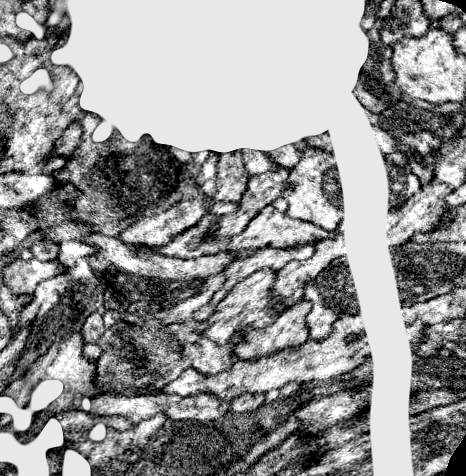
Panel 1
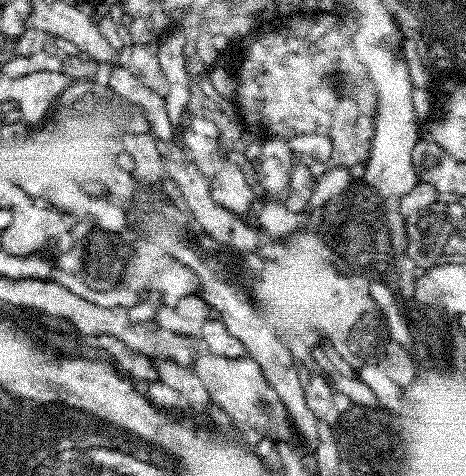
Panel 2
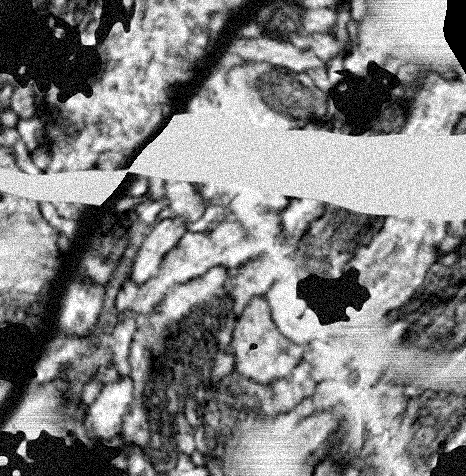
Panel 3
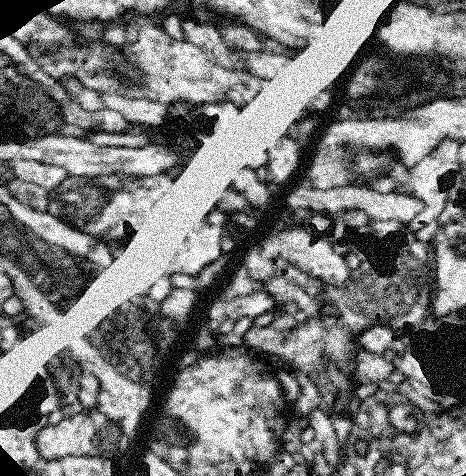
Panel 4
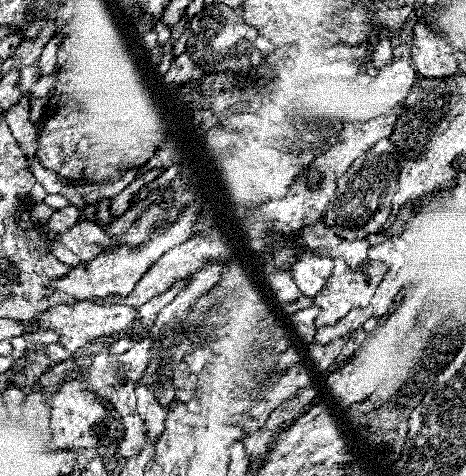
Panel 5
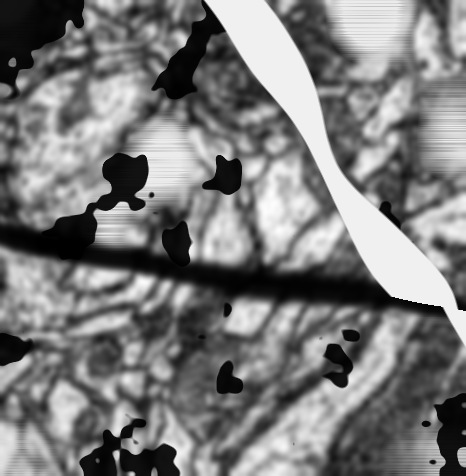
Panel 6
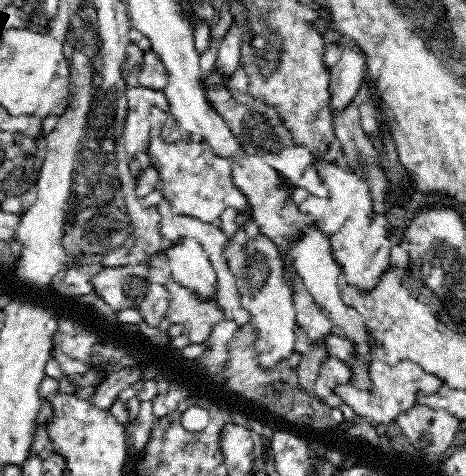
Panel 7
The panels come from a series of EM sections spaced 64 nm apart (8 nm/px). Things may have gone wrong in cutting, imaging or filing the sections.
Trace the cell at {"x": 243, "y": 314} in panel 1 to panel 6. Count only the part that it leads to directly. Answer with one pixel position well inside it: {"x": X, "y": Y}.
{"x": 251, "y": 311}

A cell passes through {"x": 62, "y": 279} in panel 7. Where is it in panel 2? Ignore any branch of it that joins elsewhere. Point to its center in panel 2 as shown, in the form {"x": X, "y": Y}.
{"x": 328, "y": 185}

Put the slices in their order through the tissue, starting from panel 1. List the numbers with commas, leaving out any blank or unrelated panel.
1, 3, 5, 6, 2, 4, 7

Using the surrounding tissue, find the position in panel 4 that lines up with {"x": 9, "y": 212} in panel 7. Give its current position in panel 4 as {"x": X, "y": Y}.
{"x": 83, "y": 405}

